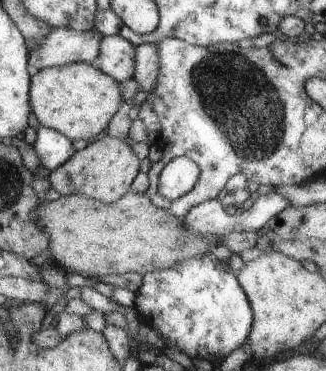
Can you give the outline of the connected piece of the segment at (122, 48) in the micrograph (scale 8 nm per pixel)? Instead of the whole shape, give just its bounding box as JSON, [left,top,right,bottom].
[95,34,136,83]

